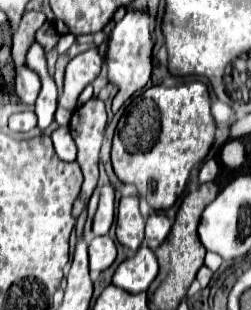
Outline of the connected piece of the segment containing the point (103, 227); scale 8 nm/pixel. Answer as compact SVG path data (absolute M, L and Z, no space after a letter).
M108 184L100 188L100 202L92 220L92 232L96 236L104 236L108 234L112 222L114 222L114 188Z

